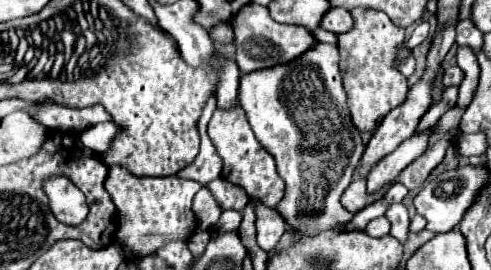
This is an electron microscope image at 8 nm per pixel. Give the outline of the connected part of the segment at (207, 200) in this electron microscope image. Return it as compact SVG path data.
M202 187L196 193L192 211L196 213L196 219L198 219L198 227L200 229L212 229L218 223L220 213L222 213L222 211L218 211L218 203L214 201L212 193L206 187Z

